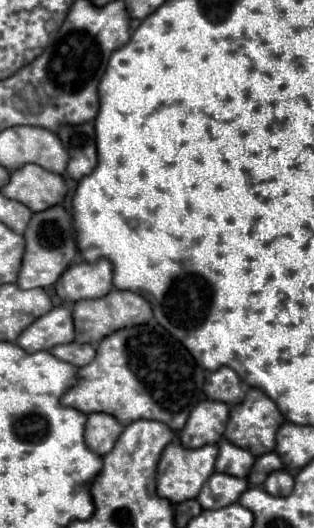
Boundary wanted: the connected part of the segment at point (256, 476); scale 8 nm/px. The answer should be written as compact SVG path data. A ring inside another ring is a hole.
M270 452L270 454L264 454L264 456L258 456L254 466L252 466L252 472L248 474L248 482L250 484L262 484L274 470L282 470L282 462L278 458L276 452Z

